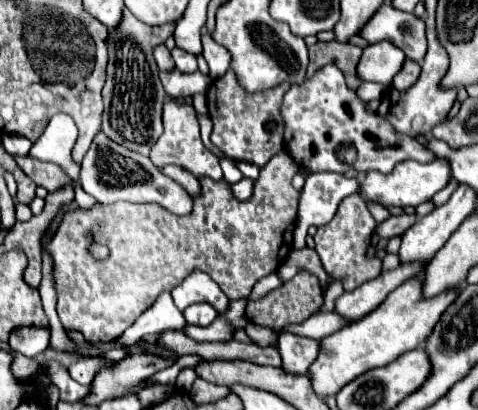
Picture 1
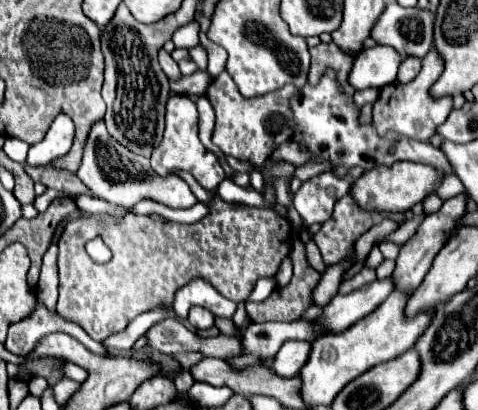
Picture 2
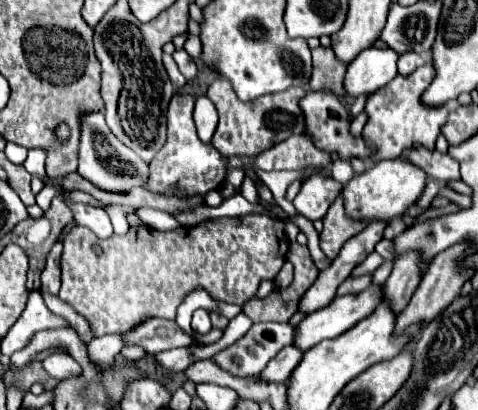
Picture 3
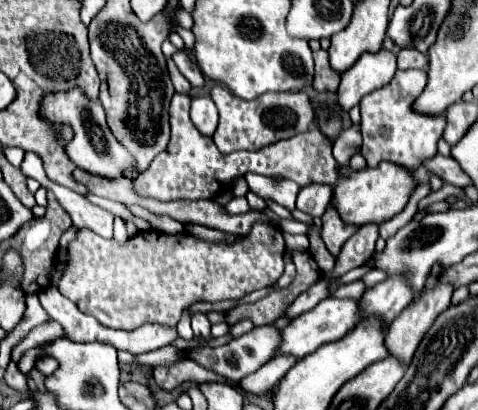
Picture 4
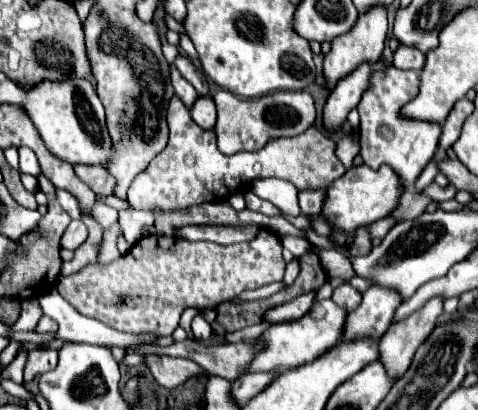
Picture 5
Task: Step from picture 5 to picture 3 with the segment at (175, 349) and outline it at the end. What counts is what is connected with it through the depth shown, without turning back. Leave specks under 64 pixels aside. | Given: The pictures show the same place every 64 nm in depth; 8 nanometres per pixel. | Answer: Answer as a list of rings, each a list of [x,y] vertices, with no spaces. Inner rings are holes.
[[[252,324],[238,342],[218,352],[214,360],[234,376],[252,376],[264,370],[280,348],[292,344],[292,336],[296,336],[296,328],[292,324]]]

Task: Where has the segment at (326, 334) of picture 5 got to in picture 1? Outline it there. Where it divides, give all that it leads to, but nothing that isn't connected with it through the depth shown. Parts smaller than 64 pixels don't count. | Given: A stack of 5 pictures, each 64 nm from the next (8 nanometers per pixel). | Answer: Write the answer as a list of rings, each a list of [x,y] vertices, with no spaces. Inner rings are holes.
[[[400,264],[394,270],[386,270],[378,278],[364,282],[360,288],[344,292],[336,300],[336,312],[348,318],[350,322],[360,320],[362,316],[378,308],[394,288],[416,276],[416,272],[422,272],[422,268],[416,268],[416,264]]]

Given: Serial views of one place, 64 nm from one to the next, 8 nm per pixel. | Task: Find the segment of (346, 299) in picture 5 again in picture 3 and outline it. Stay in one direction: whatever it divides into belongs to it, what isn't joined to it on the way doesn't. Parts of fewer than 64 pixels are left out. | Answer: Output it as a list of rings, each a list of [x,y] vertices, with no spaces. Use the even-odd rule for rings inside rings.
[[[364,274],[364,276],[350,276],[350,278],[346,278],[346,280],[344,280],[344,284],[340,284],[340,288],[338,288],[338,296],[362,292],[362,290],[366,290],[370,284],[372,284],[372,274]]]

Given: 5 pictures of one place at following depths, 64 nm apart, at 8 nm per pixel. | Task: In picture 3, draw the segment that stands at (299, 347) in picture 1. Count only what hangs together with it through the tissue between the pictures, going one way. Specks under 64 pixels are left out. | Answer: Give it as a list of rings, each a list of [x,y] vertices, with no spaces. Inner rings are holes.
[[[294,344],[284,346],[278,352],[278,356],[274,356],[274,360],[266,366],[266,370],[260,372],[260,378],[268,380],[268,382],[286,382],[290,378],[292,370],[296,368],[296,364],[300,364],[302,356],[304,354]]]

